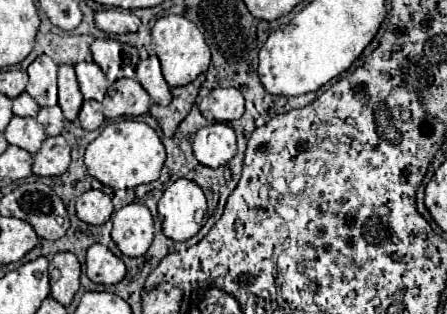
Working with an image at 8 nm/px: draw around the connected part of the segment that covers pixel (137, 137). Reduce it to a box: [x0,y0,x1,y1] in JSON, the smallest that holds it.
[85,120,165,188]

